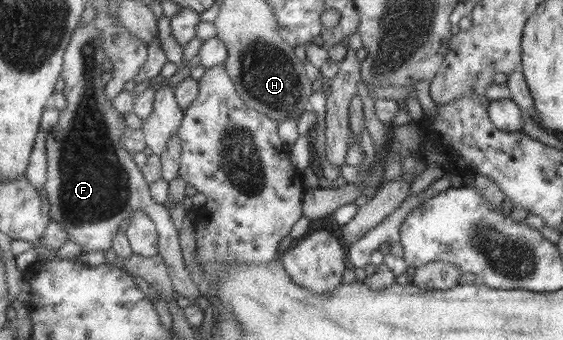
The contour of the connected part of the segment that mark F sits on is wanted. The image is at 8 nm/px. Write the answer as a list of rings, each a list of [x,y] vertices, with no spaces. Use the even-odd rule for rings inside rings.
[[[94,21],[83,22],[72,36],[72,40],[66,50],[63,64],[65,88],[62,91],[67,100],[67,107],[60,113],[59,120],[47,135],[46,147],[48,147],[48,182],[45,190],[52,202],[52,221],[60,222],[66,232],[70,234],[70,240],[76,242],[82,253],[94,252],[94,250],[110,250],[114,245],[114,238],[120,230],[120,222],[126,220],[136,211],[142,210],[150,218],[154,219],[160,238],[160,255],[168,268],[168,274],[173,282],[175,293],[180,294],[190,301],[192,306],[198,305],[198,298],[202,296],[198,284],[192,280],[184,250],[180,248],[180,232],[176,225],[172,224],[172,215],[167,205],[160,204],[151,195],[151,184],[140,171],[141,167],[134,162],[133,154],[124,146],[123,134],[126,132],[127,121],[113,105],[113,101],[107,96],[107,83],[102,80],[104,76],[104,62],[108,60],[104,52],[102,34],[96,28]]]

